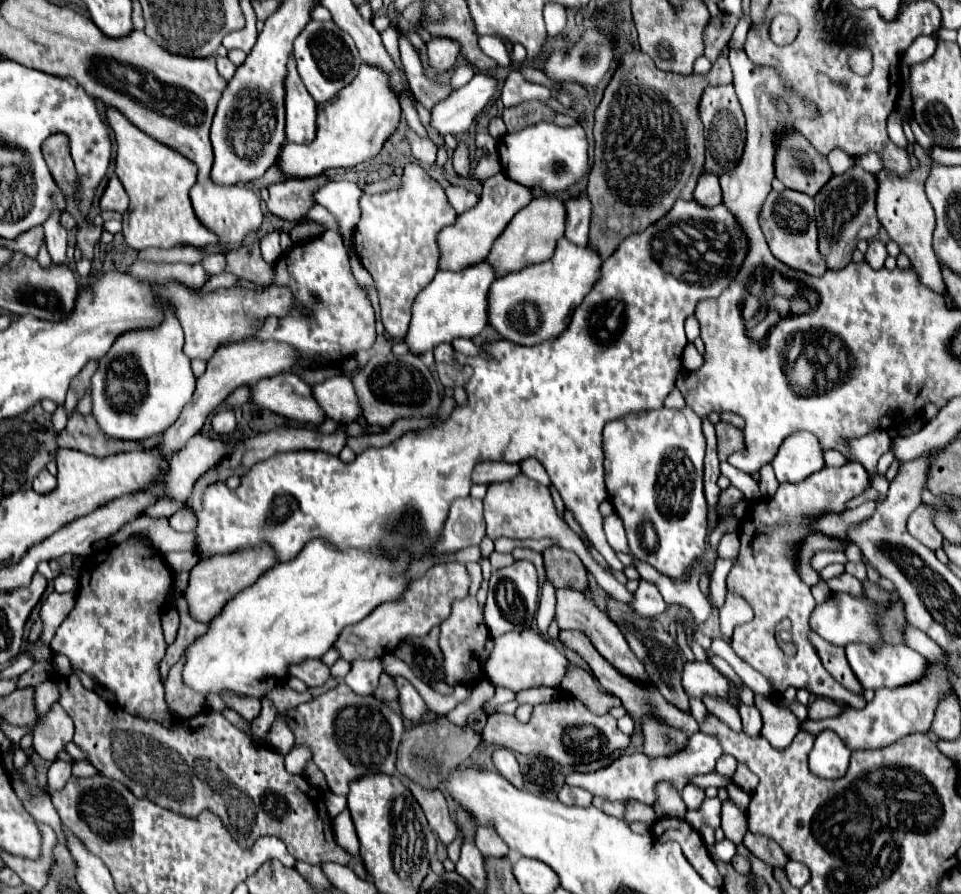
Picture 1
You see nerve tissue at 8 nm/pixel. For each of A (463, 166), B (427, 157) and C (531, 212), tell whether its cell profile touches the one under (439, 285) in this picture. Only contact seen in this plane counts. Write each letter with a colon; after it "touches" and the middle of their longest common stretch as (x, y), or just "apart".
A: apart
B: apart
C: touches (492, 267)

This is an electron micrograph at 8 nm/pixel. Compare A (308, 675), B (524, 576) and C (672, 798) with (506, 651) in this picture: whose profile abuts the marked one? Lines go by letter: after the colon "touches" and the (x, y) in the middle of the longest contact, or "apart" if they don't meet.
A: apart
B: touches (513, 631)
C: apart

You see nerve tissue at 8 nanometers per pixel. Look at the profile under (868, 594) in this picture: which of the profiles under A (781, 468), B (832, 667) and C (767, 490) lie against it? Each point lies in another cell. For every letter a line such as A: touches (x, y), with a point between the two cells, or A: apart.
A: apart
B: touches (826, 640)
C: apart

